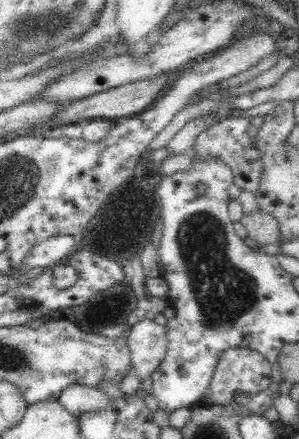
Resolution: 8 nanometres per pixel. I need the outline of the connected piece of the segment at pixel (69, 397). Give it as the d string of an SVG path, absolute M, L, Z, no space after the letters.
M77 382L64 387L55 400L65 408L65 411L78 416L84 411L104 408L110 402L110 397L95 386Z

